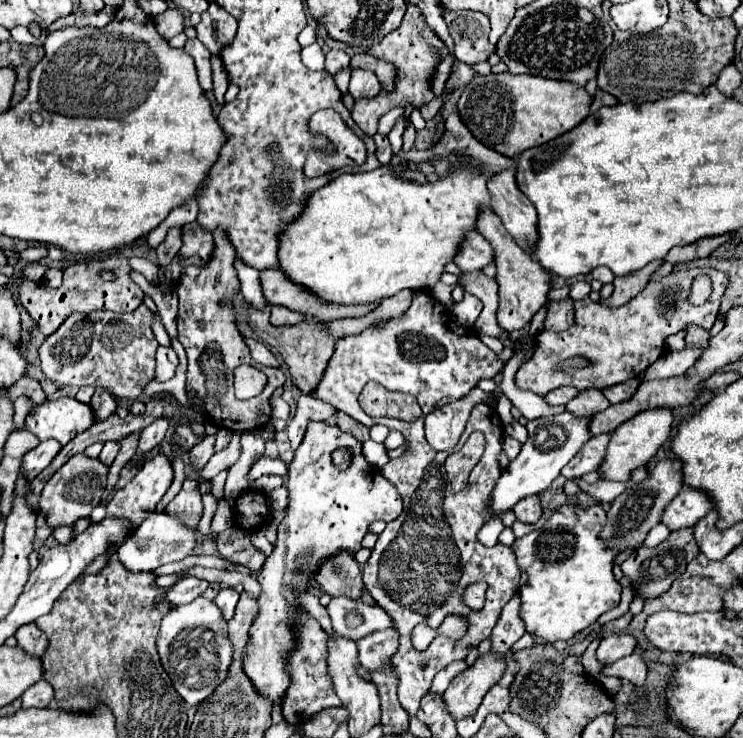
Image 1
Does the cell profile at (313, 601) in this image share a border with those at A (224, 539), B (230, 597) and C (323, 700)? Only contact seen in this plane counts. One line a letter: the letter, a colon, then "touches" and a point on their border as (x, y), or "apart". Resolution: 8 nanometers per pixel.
A: apart
B: apart
C: touches (318, 623)

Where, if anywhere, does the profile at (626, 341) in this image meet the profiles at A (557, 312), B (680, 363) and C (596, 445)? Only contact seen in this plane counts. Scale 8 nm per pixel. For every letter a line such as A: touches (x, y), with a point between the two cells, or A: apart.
A: touches (567, 327)
B: touches (652, 363)
C: apart

